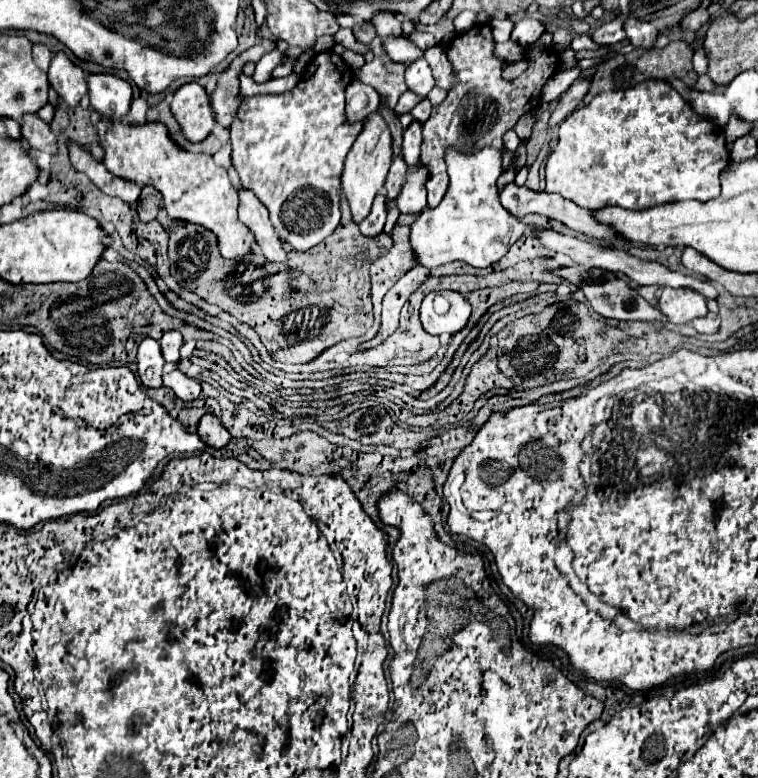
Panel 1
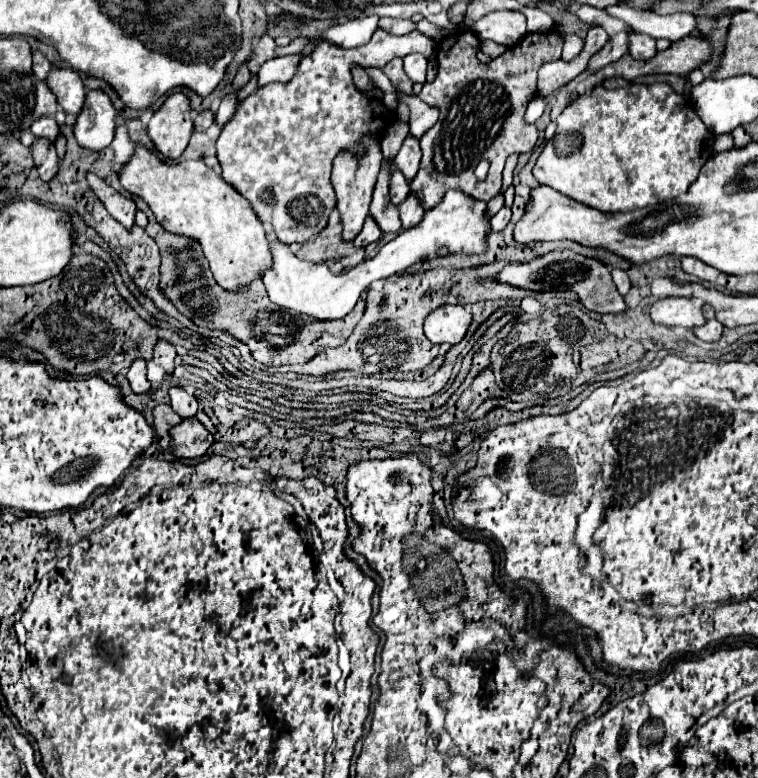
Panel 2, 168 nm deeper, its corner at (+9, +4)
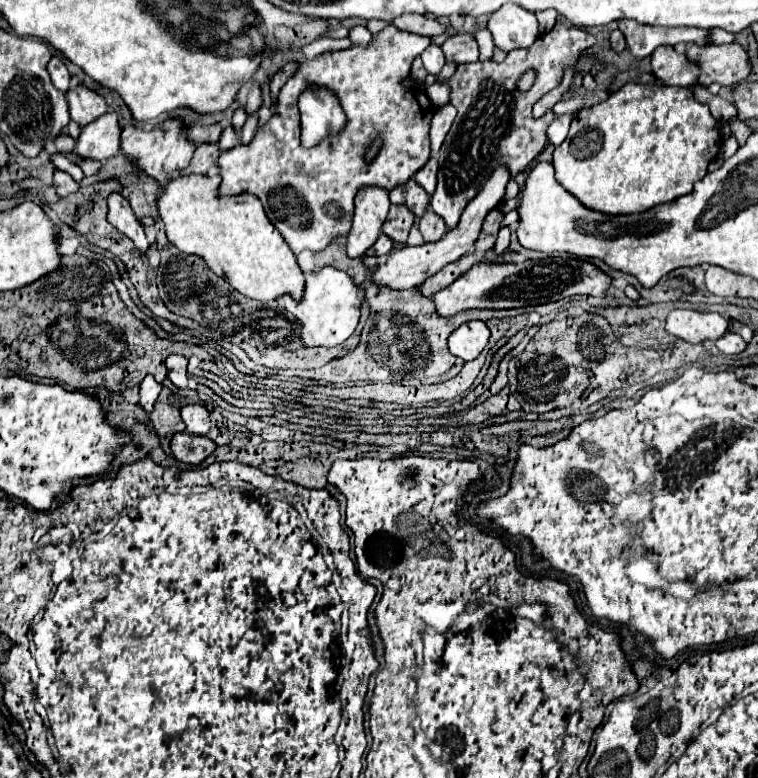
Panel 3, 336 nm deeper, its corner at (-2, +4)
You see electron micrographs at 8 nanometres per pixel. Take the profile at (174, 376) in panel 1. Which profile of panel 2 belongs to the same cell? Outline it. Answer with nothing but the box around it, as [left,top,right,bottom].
[170,386,198,418]

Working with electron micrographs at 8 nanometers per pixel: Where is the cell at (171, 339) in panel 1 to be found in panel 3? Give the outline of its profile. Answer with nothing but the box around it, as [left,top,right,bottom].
[167,356,187,388]

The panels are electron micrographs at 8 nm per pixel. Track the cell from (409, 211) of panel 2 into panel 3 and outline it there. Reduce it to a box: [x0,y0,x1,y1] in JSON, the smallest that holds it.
[419,208,447,242]

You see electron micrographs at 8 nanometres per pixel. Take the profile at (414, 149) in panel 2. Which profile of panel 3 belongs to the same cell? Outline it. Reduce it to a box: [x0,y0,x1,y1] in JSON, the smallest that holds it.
[413,156,437,194]

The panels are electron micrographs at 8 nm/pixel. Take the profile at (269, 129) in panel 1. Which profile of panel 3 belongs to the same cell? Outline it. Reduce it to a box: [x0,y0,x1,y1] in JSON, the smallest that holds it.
[217,24,435,254]

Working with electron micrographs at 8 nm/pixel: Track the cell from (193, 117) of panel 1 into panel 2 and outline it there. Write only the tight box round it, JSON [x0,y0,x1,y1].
[148,94,194,158]

